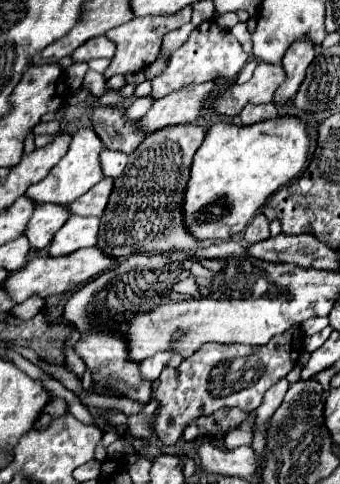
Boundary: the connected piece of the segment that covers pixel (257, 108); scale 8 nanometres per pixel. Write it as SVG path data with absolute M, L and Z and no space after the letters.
M272 103L268 105L244 105L242 113L240 113L240 121L242 125L250 125L256 121L264 121L264 119L272 119L276 117L276 107Z

